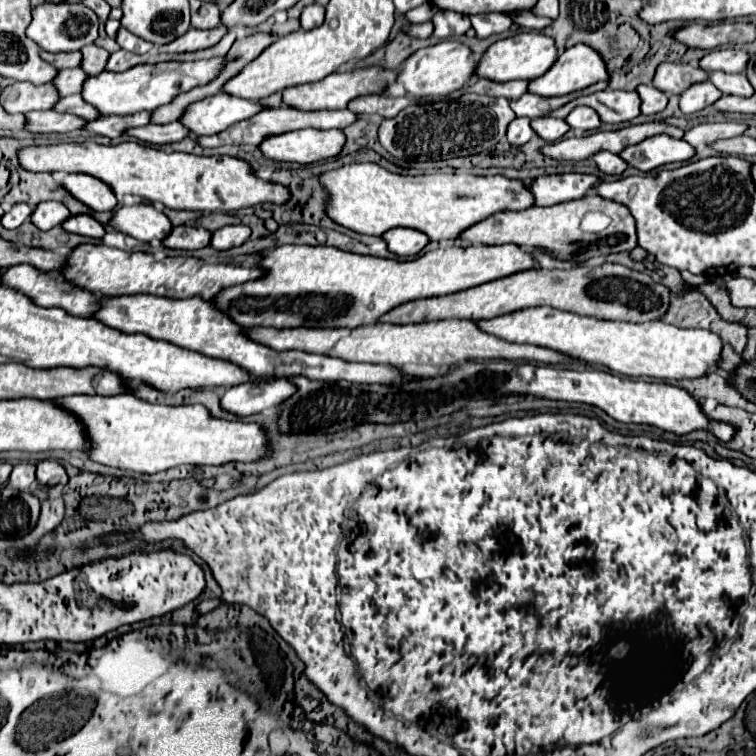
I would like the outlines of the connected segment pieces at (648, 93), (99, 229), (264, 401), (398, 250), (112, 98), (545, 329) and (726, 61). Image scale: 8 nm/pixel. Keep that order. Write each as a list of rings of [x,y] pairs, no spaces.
[[[640,85],[640,87],[636,87],[636,91],[638,91],[638,95],[642,97],[642,113],[644,113],[644,115],[656,115],[656,113],[660,113],[660,111],[666,107],[666,103],[668,103],[666,93],[658,91],[658,89],[652,87],[652,85]]]
[[[72,215],[70,219],[66,219],[62,223],[64,231],[68,233],[76,233],[76,235],[84,235],[84,237],[92,237],[92,239],[102,239],[104,237],[104,227],[90,215]]]
[[[276,379],[272,383],[268,381],[244,383],[244,385],[222,391],[220,407],[228,413],[246,417],[270,407],[278,407],[278,403],[288,399],[294,391],[296,387],[286,379]]]
[[[396,227],[396,229],[386,231],[382,235],[382,239],[386,241],[388,251],[398,257],[418,255],[428,243],[428,237],[424,233],[420,233],[416,229],[404,229],[404,227]]]
[[[212,57],[188,63],[168,61],[156,65],[136,65],[124,73],[102,71],[84,83],[82,99],[92,103],[102,115],[132,115],[138,111],[154,111],[162,105],[168,105],[172,99],[176,99],[176,95],[210,83],[210,79],[216,79],[220,75],[224,65],[226,57]]]
[[[552,307],[520,309],[492,319],[476,321],[476,325],[500,339],[512,343],[530,343],[546,349],[554,349],[572,359],[604,365],[614,373],[628,377],[652,377],[652,379],[686,379],[702,377],[708,365],[718,363],[722,341],[704,329],[680,329],[662,321],[626,323],[626,321],[600,321],[594,317],[582,317]]]
[[[728,47],[728,49],[714,49],[706,57],[702,57],[700,67],[708,73],[724,71],[724,73],[742,73],[746,69],[750,55],[744,49]]]

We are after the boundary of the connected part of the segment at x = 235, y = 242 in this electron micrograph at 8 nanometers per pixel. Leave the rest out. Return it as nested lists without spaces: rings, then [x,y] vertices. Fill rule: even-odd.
[[[228,225],[228,227],[222,227],[218,231],[212,233],[212,247],[214,249],[232,249],[232,247],[238,247],[242,245],[248,237],[250,237],[250,227],[248,225]]]

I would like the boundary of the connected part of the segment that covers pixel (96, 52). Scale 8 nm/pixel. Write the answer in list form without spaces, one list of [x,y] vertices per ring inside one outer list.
[[[88,45],[88,47],[82,47],[82,69],[88,73],[88,75],[94,75],[94,73],[100,73],[108,61],[108,51],[104,51],[102,47],[96,47],[96,45]]]

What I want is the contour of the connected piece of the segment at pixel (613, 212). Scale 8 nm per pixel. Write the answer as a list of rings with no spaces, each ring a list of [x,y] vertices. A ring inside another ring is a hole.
[[[588,193],[584,199],[564,201],[552,207],[528,207],[524,211],[500,211],[482,219],[480,223],[468,227],[468,231],[458,235],[462,243],[484,243],[484,245],[502,245],[514,243],[526,249],[546,249],[554,259],[584,263],[592,257],[606,257],[618,251],[630,251],[638,245],[636,239],[636,221],[630,215],[628,207]],[[612,219],[612,223],[610,223]],[[580,227],[583,231],[580,231]],[[595,233],[600,235],[590,235]]]

